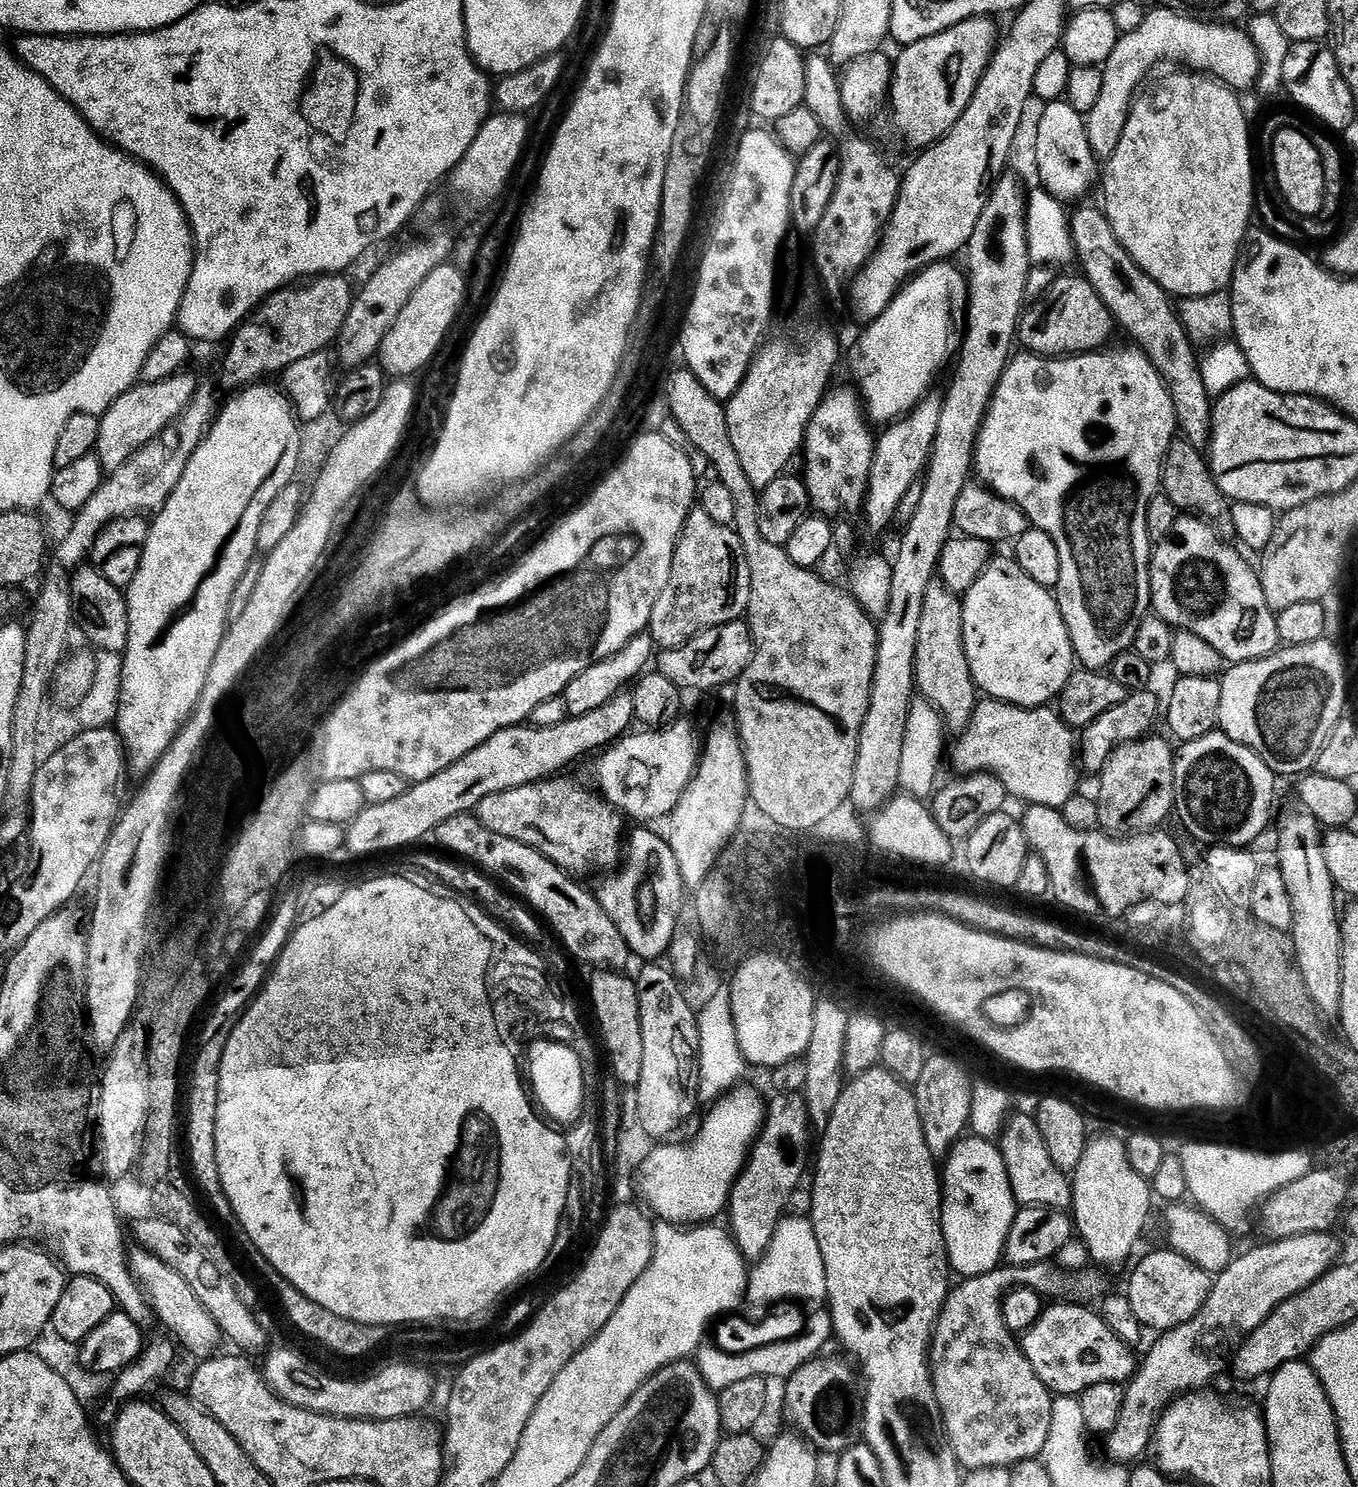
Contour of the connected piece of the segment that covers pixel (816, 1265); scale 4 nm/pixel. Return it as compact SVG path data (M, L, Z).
M785 1215L776 1225L772 1241L763 1256L755 1261L753 1270L746 1280L746 1296L756 1304L769 1302L825 1299L824 1263L817 1239L814 1238L811 1219Z

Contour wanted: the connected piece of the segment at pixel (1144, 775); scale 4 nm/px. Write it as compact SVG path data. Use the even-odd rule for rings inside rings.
M1148 734L1143 738L1117 744L1099 769L1099 772L1101 772L1100 796L1098 795L1100 803L1098 820L1105 829L1116 822L1116 818L1122 814L1126 804L1130 804L1132 800L1138 802L1138 798L1144 798L1152 788L1156 788L1156 794L1148 796L1148 802L1142 808L1146 812L1144 814L1146 818L1144 818L1144 822L1136 822L1136 825L1141 830L1152 830L1154 816L1156 816L1156 821L1158 821L1158 816L1162 812L1165 812L1169 817L1173 815L1172 757L1174 755L1174 748L1173 745L1168 745L1162 737L1156 735ZM1134 788L1142 788L1142 796L1134 796Z

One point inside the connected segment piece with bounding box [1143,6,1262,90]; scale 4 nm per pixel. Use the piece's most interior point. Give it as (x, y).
(1227, 52)

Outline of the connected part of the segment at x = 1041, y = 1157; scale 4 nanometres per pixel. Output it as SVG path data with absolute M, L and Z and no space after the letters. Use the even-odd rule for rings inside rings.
M1009 1115L998 1135L998 1147L1012 1196L1017 1205L1046 1204L1050 1208L1067 1209L1070 1204L1070 1180L1063 1168L1058 1167L1044 1145L1042 1134L1031 1115Z

